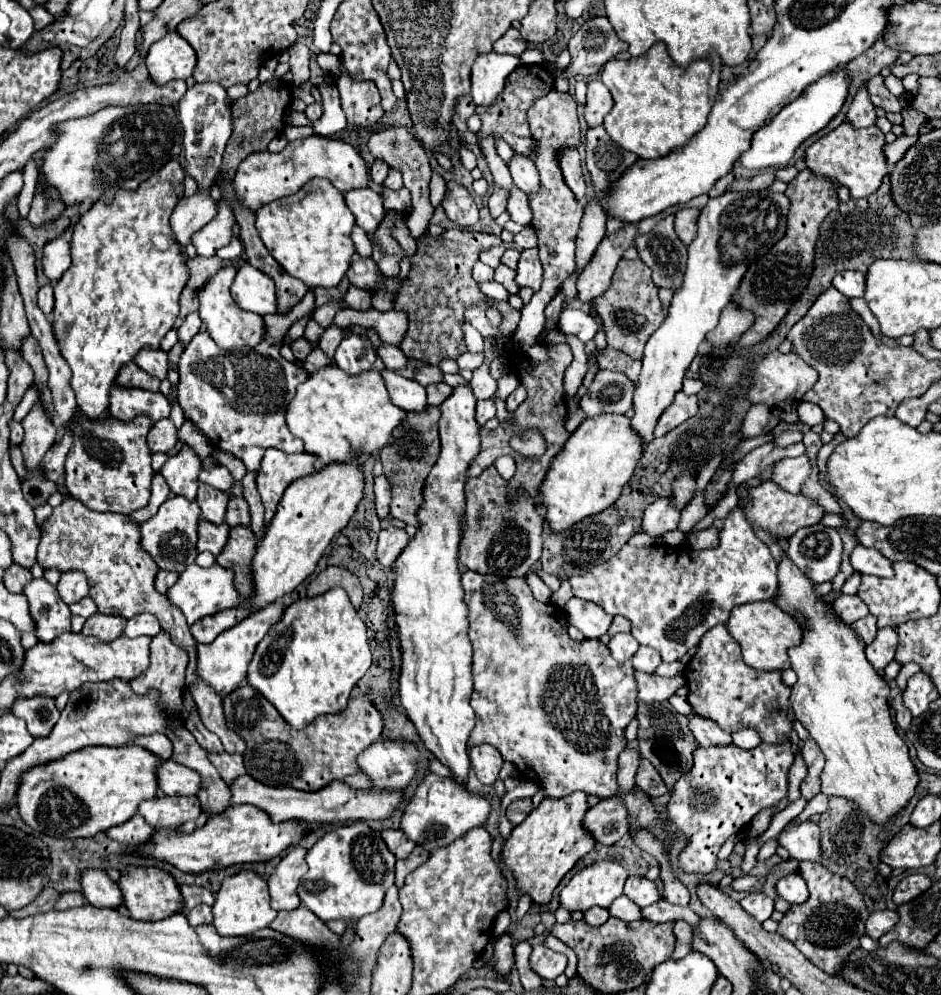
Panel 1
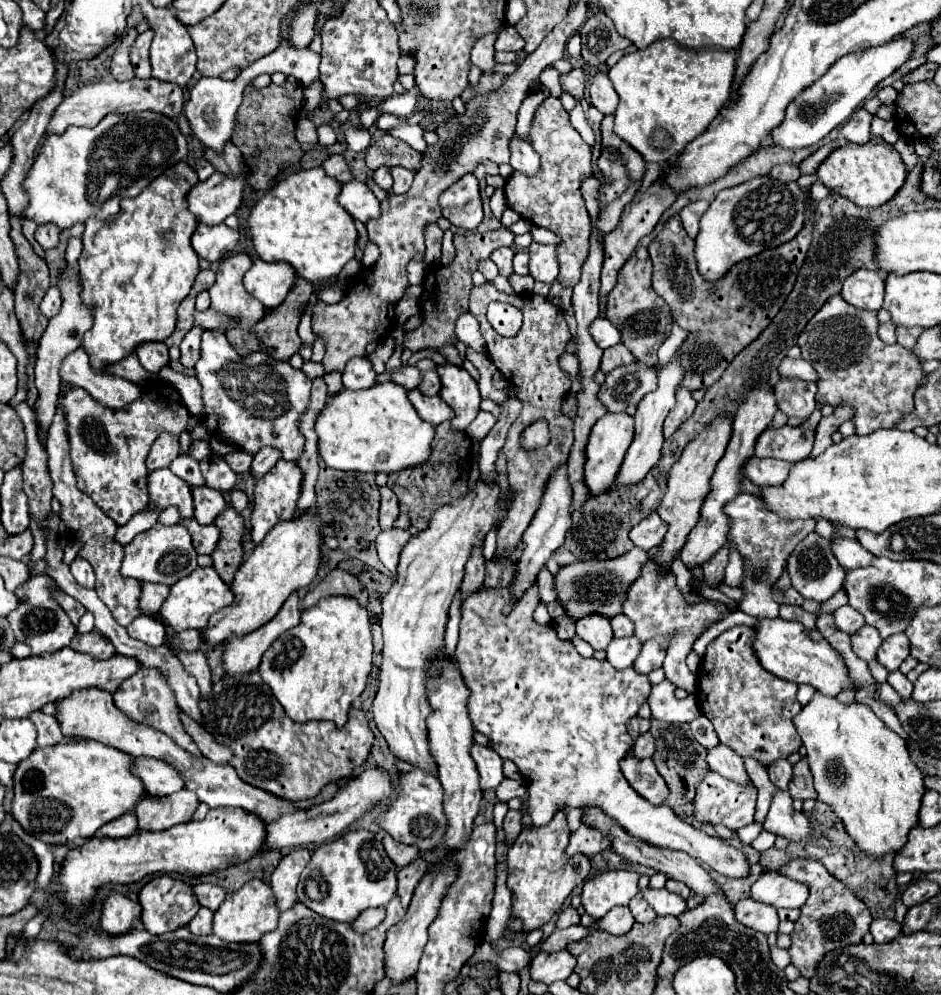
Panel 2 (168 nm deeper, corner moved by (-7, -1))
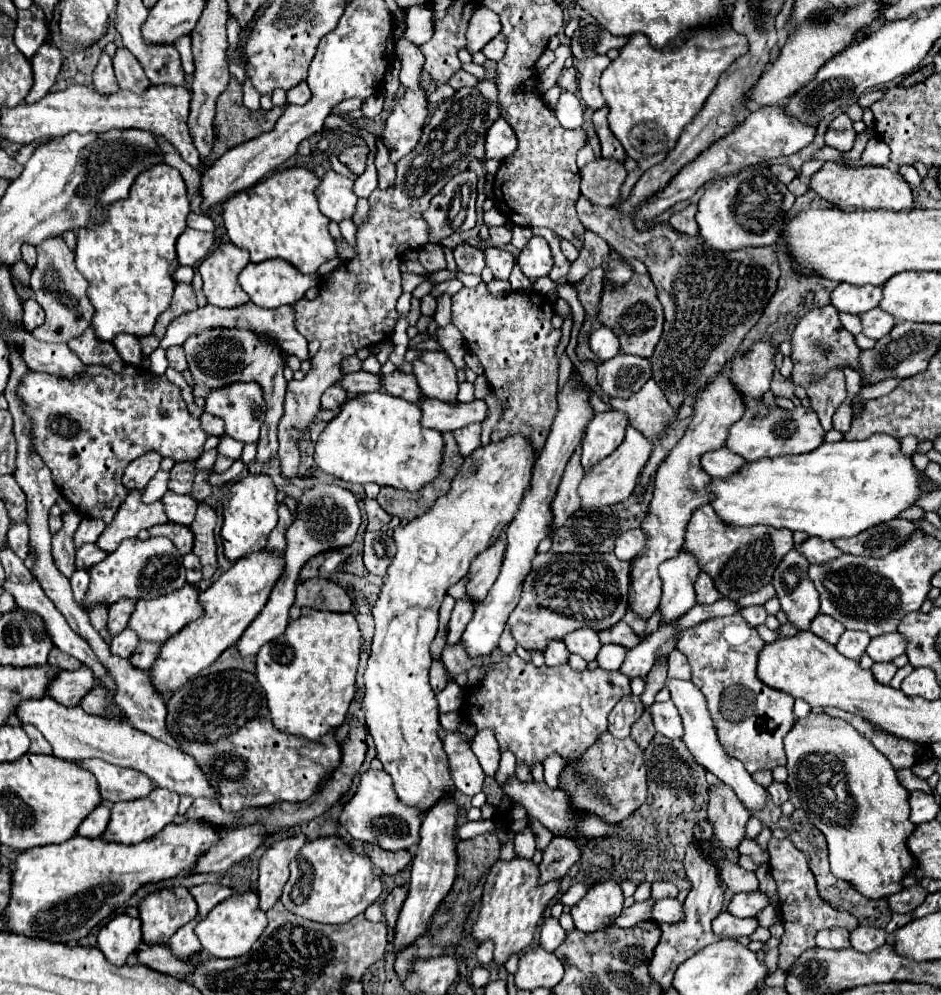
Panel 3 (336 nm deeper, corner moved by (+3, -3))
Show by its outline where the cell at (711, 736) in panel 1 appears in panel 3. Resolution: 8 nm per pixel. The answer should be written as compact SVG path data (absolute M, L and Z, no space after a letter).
M718 782L710 784L710 802L708 802L708 820L714 826L718 840L728 846L736 848L738 842L744 838L744 826L750 818L744 802L730 790L730 786Z

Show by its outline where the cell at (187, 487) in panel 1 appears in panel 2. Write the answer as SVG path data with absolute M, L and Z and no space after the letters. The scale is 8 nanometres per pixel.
M168 468L152 472L148 476L148 494L150 494L150 500L146 508L164 510L168 506L176 506L182 518L192 518L190 486L182 478L174 476Z

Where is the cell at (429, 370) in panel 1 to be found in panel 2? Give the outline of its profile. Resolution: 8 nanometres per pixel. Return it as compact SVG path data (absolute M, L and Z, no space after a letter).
M402 366L390 374L390 382L404 386L406 390L414 390L420 384L420 370L416 366Z

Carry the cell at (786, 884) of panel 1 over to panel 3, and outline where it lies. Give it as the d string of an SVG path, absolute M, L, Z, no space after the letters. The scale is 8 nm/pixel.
M754 890L754 894L734 894L732 902L728 904L728 912L740 918L756 916L770 904L770 896L762 890Z

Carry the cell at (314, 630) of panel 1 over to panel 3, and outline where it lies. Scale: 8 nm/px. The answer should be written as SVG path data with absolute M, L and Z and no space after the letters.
M302 608L300 618L292 620L282 636L256 654L254 674L266 692L272 724L278 730L310 740L322 738L330 728L344 724L354 698L360 646L362 636L352 612L334 614Z

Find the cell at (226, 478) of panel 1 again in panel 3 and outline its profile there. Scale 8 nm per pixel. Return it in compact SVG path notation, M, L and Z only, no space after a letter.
M208 450L194 462L194 466L196 470L210 470L210 466L214 466L214 460L216 460L216 450Z

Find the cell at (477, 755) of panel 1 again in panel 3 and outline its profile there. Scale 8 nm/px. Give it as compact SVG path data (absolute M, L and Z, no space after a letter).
M458 732L448 734L444 740L444 750L448 754L454 786L468 796L478 794L482 790L482 782L484 782L486 774L484 774L478 758L470 750L470 744L464 740L464 736Z

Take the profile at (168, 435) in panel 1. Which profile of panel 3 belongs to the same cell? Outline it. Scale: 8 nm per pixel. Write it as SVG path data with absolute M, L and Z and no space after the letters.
M146 452L140 458L136 458L134 462L128 464L128 468L124 470L124 486L130 488L146 488L146 484L152 480L152 476L160 470L160 460L162 456L158 452Z

